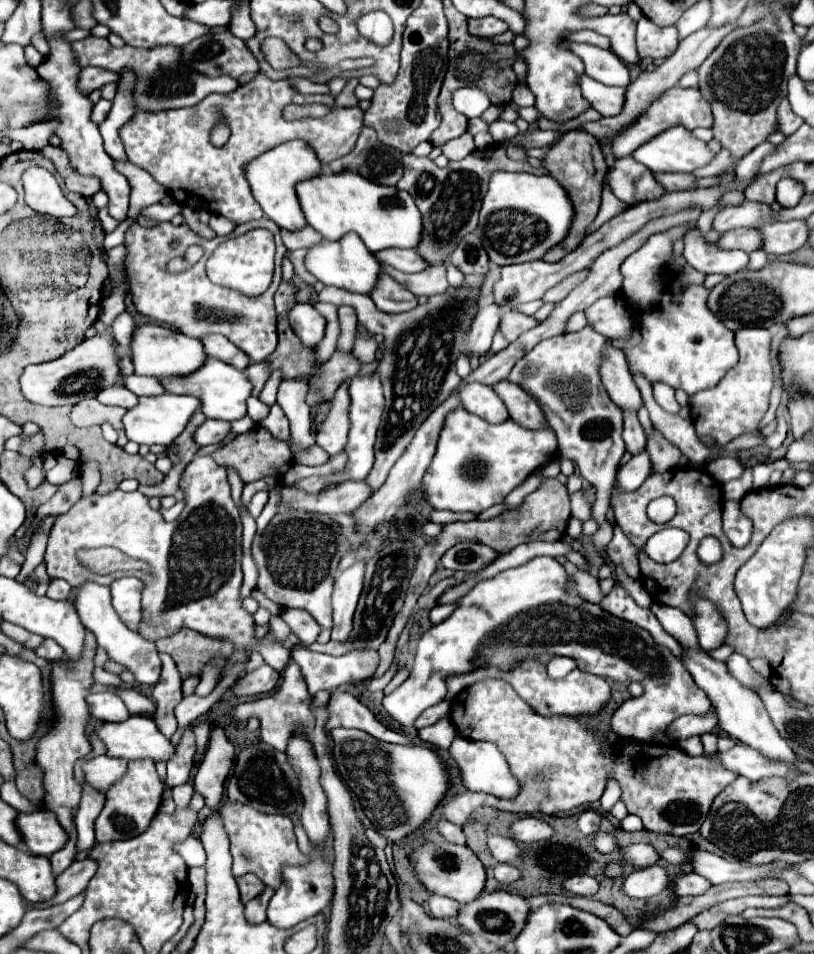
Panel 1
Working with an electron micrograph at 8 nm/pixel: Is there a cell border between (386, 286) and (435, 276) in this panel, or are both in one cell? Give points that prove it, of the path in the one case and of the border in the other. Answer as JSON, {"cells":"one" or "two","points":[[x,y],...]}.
{"cells":"two","points":[[381,270],[388,273],[395,281],[404,285],[407,289],[410,289],[418,298]]}

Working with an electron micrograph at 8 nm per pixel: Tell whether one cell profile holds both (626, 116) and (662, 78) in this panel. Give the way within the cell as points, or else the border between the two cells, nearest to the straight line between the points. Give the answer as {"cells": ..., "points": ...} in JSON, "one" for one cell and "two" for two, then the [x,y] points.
{"cells":"one","points":[[639,89]]}

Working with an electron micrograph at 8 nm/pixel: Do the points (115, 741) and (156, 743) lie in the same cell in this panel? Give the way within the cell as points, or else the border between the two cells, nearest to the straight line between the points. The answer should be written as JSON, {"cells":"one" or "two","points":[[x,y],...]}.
{"cells":"one","points":[[135,737]]}

